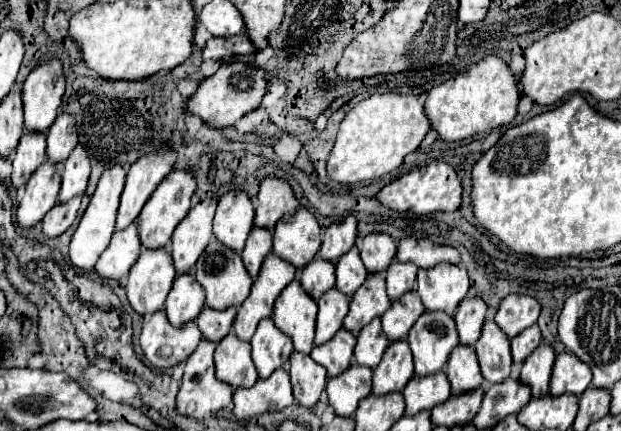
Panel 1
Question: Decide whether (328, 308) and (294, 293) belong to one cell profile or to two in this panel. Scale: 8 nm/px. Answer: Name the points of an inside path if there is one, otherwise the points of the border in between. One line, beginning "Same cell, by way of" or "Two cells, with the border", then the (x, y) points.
Two cells, with the border (314, 346), (314, 338), (316, 335), (316, 318), (318, 315), (318, 305), (316, 300)

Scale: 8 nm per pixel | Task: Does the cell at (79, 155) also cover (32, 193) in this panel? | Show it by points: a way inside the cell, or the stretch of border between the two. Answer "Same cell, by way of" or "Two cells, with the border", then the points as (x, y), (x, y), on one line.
Two cells, with the border (58, 202), (58, 194), (61, 190), (62, 185), (62, 174), (60, 164)

